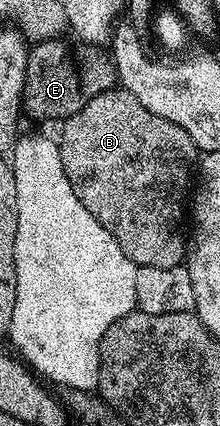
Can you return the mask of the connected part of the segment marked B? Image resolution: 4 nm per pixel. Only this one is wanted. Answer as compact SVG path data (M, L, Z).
M116 87L93 95L77 115L62 122L63 134L57 137L61 163L73 191L81 203L117 239L121 251L136 267L173 267L183 265L189 248L189 237L183 233L183 204L191 185L191 172L197 169L200 150L191 136L177 123L153 115L149 107L141 107L128 89Z

